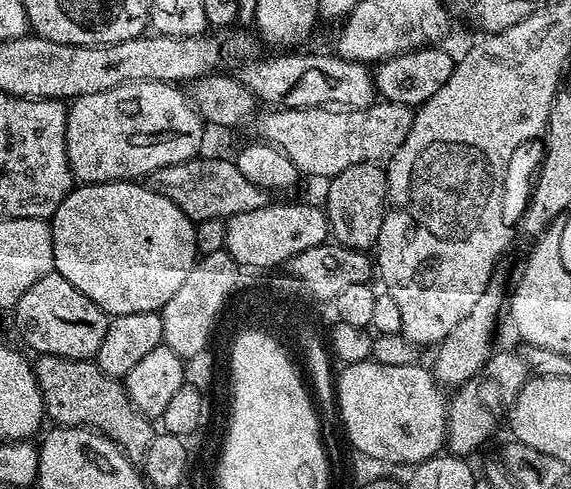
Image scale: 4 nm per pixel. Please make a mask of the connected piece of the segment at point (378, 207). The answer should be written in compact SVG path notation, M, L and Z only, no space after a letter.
M361 162L352 164L352 168L344 168L337 176L329 179L326 190L326 202L324 209L326 211L326 223L330 225L329 237L337 242L340 246L347 246L353 250L363 252L377 247L380 228L384 224L384 216L388 209L388 199L390 196L390 185L386 179L385 169L376 162Z

